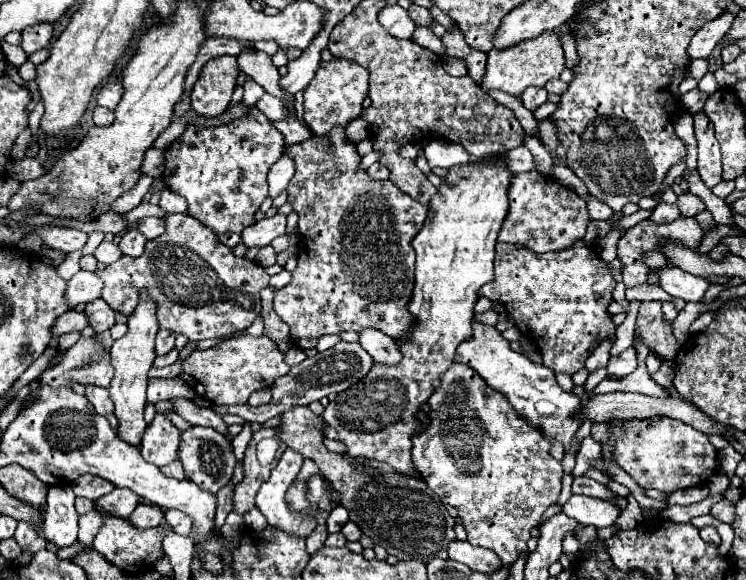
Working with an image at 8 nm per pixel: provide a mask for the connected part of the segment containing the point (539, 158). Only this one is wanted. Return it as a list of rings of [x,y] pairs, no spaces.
[[[525,135],[523,145],[533,153],[535,163],[537,163],[537,171],[539,171],[539,173],[543,173],[543,175],[549,175],[549,173],[551,173],[551,167],[553,167],[553,161],[551,161],[549,151],[541,145],[541,141],[537,141],[537,137]]]

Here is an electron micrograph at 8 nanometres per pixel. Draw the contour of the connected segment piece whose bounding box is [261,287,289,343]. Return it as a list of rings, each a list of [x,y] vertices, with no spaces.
[[[265,287],[261,291],[261,303],[263,303],[261,317],[265,319],[265,335],[269,335],[271,341],[277,343],[289,335],[289,325],[285,321],[281,321],[281,317],[275,313],[273,297],[275,297],[275,289]]]

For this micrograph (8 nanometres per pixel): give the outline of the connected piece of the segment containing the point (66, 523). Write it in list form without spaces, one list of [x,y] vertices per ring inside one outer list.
[[[71,485],[51,487],[47,493],[43,535],[55,547],[69,547],[77,541],[79,515],[73,503],[75,503],[75,493],[71,491]]]

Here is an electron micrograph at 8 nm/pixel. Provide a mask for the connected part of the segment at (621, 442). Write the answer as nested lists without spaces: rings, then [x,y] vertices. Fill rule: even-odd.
[[[669,417],[631,419],[625,421],[623,427],[623,437],[615,441],[613,461],[643,489],[673,493],[677,489],[695,487],[717,471],[717,449],[703,433],[689,429],[683,421]]]

